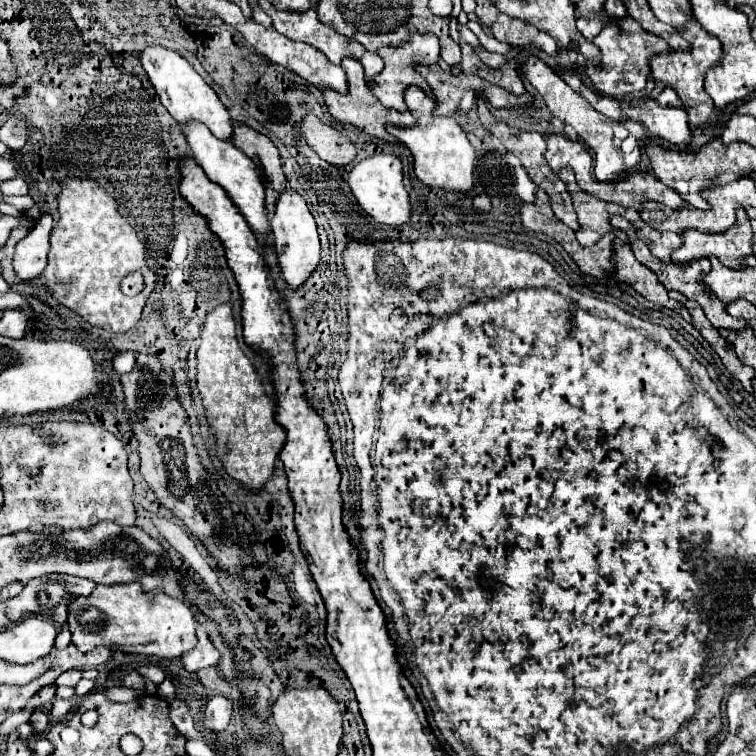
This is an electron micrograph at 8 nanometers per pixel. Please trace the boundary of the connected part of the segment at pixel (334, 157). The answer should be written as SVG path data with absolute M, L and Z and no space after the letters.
M307 114L301 122L301 132L307 140L307 144L327 162L333 162L337 166L345 166L351 162L357 154L353 142L337 132L335 128L323 124L315 114Z

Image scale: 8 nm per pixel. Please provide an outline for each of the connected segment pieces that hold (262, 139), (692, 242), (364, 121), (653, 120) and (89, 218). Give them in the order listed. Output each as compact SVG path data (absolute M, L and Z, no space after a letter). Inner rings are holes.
M245 124L233 126L231 142L239 150L243 150L255 162L255 166L261 170L263 186L265 186L265 204L267 204L267 212L271 214L275 210L279 194L287 186L287 180L283 180L279 150L267 136L259 134L257 130L253 130L251 126L245 126Z
M745 210L737 212L737 224L731 232L715 236L687 230L681 236L683 248L675 250L673 256L673 262L677 264L691 264L695 260L715 256L729 268L742 269L744 258L753 255L753 230Z
M345 58L343 60L343 68L347 72L347 80L349 80L349 96L341 96L337 92L331 92L331 90L323 90L323 96L325 96L325 102L327 102L327 108L329 108L329 114L339 120L339 122L345 122L345 124L353 124L357 126L359 130L363 130L365 134L373 136L373 138L381 138L381 140L391 140L389 132L387 132L387 124L389 122L389 110L375 98L375 94L371 92L371 88L367 86L365 78L363 78L363 66L353 60L353 58Z
M655 100L641 102L641 124L657 138L671 144L691 144L687 112L683 108L659 106Z
M67 178L63 182L63 190L59 194L59 222L55 224L50 235L50 250L48 264L43 274L35 280L35 284L45 284L53 290L53 296L73 312L77 312L83 320L87 320L91 326L111 330L111 332L127 332L133 328L139 318L141 310L145 306L145 300L155 284L155 274L145 264L145 248L139 242L137 232L133 226L123 220L119 210L113 204L113 196L109 192L103 192L95 180L83 180L83 178ZM131 272L141 272L145 276L145 288L137 296L125 296L121 292L121 280Z

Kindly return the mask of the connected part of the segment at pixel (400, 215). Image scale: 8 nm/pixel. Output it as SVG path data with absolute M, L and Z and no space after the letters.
M379 154L361 160L359 164L353 166L349 172L349 188L353 196L357 198L359 206L375 220L381 224L389 226L399 226L409 220L411 214L411 204L409 204L409 194L403 186L403 172L401 172L401 160L393 154Z

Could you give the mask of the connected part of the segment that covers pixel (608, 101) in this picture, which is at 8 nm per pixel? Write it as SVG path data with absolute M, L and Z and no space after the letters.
M601 96L601 98L599 98L599 102L595 104L595 110L599 110L601 114L605 114L607 118L611 118L611 120L615 120L615 122L625 120L625 110L623 110L621 102L619 102L619 100L615 100L615 98Z

